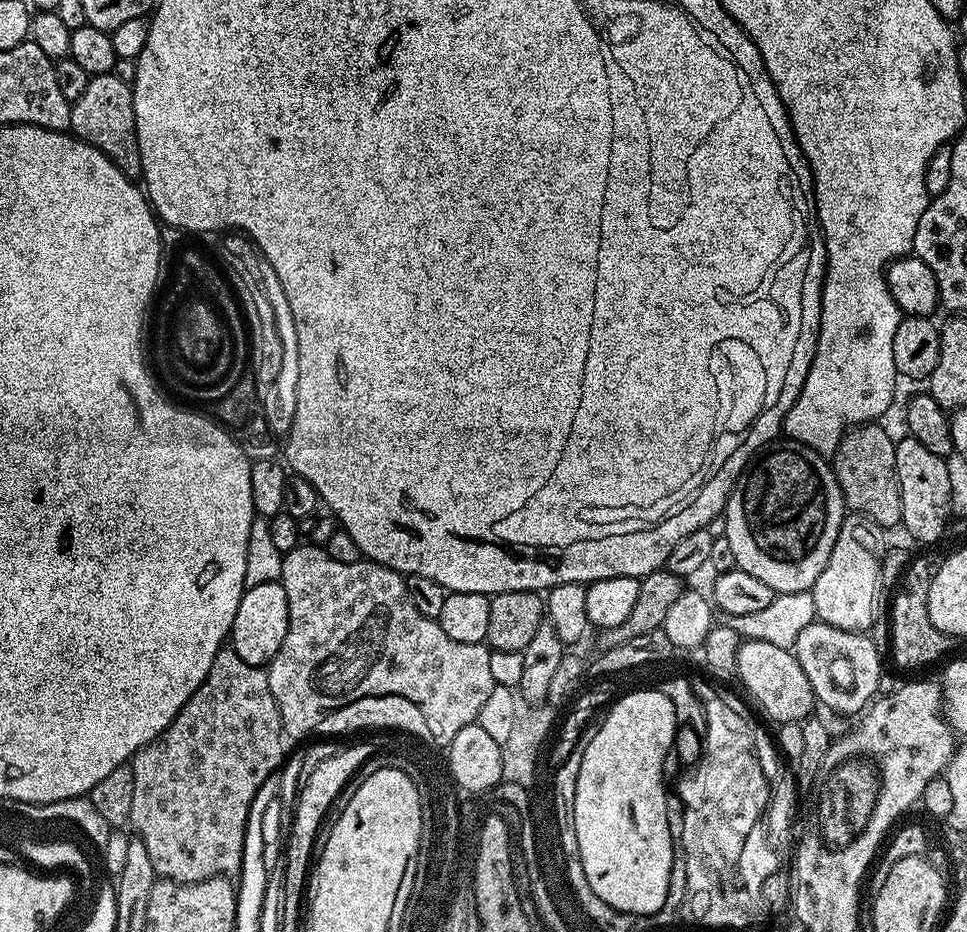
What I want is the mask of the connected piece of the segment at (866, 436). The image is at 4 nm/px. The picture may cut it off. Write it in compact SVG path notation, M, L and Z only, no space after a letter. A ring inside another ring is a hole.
M879 423L858 424L849 427L840 439L840 449L836 451L831 466L836 472L840 489L844 495L844 503L857 516L865 516L875 522L878 527L891 530L902 521L902 498L900 483L896 473L896 440Z

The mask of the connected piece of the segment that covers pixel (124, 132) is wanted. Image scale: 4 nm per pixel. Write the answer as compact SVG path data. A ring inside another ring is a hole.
M111 74L93 76L89 79L82 98L71 101L71 105L71 135L85 140L90 146L94 146L102 154L106 154L106 158L110 158L110 162L114 162L114 166L118 166L118 170L122 170L122 174L133 178L139 177L142 162L138 154L132 85L122 82L122 78Z

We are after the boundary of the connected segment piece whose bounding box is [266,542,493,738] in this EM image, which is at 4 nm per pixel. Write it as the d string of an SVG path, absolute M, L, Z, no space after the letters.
M304 542L294 550L284 553L280 580L286 590L288 629L286 638L282 638L282 646L278 650L278 654L272 663L267 665L266 671L270 682L270 694L274 694L274 702L280 711L280 727L289 737L291 737L290 735L307 737L309 735L308 724L312 724L312 720L316 720L320 708L327 708L330 712L335 708L346 706L356 699L366 698L367 695L372 695L374 692L377 692L378 695L399 692L402 698L409 699L410 702L444 704L442 712L436 712L436 718L432 720L432 730L438 736L444 734L444 736L453 737L454 734L458 734L458 730L479 721L482 705L485 704L486 698L490 698L490 690L493 686L490 678L490 649L487 643L454 642L450 638L450 634L446 634L446 630L442 630L439 619L418 614L418 610L414 610L414 602L410 602L410 594L406 590L406 582L401 573L394 571L393 568L375 564L373 560L367 558L362 558L358 562L338 562L334 558L330 558L330 554L323 547Z

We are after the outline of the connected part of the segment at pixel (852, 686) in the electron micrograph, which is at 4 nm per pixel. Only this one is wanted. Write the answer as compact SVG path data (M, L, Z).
M819 622L806 626L806 630L798 634L794 649L798 666L802 666L817 701L821 705L824 703L830 711L855 717L863 713L873 697L881 691L880 652L870 637L863 632L838 630Z

